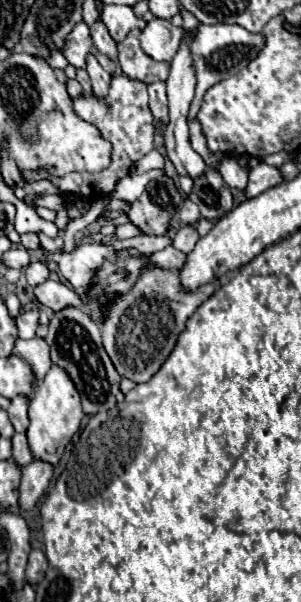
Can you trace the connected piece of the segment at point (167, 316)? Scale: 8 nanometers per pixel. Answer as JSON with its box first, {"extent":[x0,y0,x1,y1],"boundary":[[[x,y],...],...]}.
{"extent":[100,271,220,383],"boundary":[[[142,271],[136,287],[104,309],[104,323],[100,329],[104,349],[108,351],[116,371],[134,383],[148,381],[170,355],[176,345],[176,335],[184,331],[188,315],[192,315],[192,311],[196,311],[196,307],[208,299],[216,287],[220,287],[220,281],[212,281],[188,293],[180,287],[178,271]]]}

